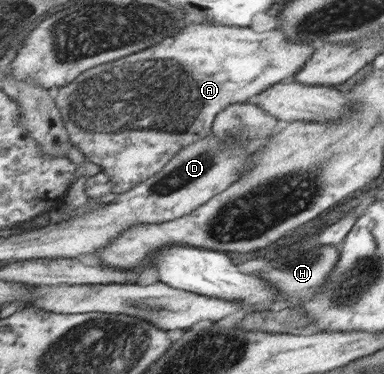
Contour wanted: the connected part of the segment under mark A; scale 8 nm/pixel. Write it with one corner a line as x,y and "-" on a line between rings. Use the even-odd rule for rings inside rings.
192,22
174,32
170,37
156,42
148,50
139,51
137,54
119,59
117,62
102,64
81,73
73,83
59,89
59,94
55,101
58,108
62,110
61,115
66,129
70,132
73,146
78,147
90,162
100,165
113,179
115,183
114,193
122,194
134,189
139,183
150,179
151,175
159,172
186,145
190,146
190,143
194,143
209,134
212,129
213,119
225,110
227,106
246,102
250,97
258,96
262,91
269,90
274,84
294,77
304,67
304,63
310,59
313,50
314,47
310,43
293,43
292,39
286,39
285,32
279,28
258,33
245,25
242,27
230,27

